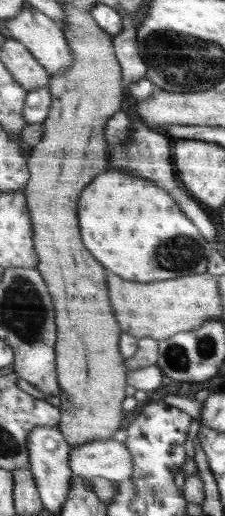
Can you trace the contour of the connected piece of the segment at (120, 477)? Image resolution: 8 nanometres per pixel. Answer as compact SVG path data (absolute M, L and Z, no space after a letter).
M114 439L89 440L70 448L69 469L86 480L104 477L118 483L132 476L132 455L123 442Z

